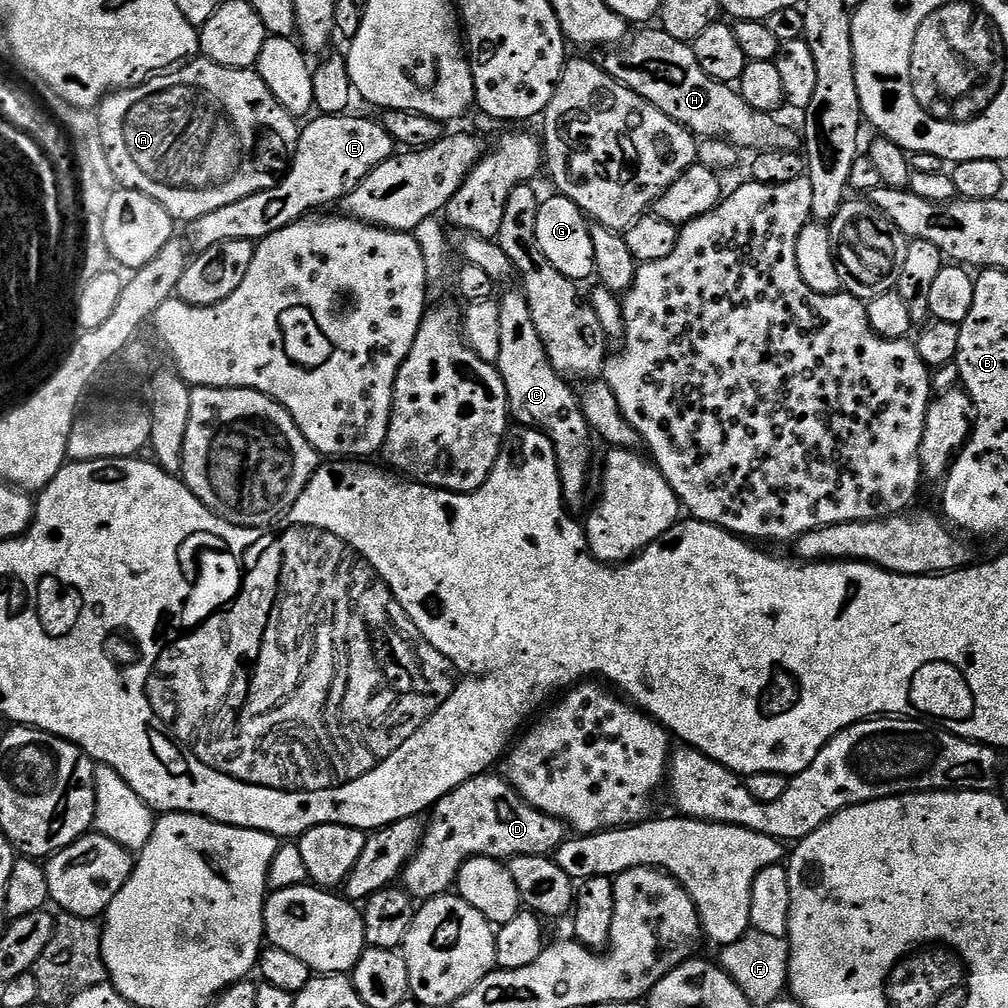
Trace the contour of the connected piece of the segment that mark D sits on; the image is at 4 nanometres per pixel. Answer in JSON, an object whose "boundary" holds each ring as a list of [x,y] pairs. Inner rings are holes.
{"boundary":[[[485,774],[472,779],[446,794],[431,809],[432,821],[427,821],[424,839],[420,841],[420,850],[402,873],[403,891],[417,901],[431,900],[433,896],[445,895],[455,885],[460,867],[475,856],[494,856],[511,858],[513,856],[546,856],[555,853],[556,848],[566,838],[565,825],[545,812],[539,812],[511,788],[507,780],[499,775]]]}

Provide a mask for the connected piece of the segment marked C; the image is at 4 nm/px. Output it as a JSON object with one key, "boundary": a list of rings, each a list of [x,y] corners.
{"boundary":[[[523,291],[508,292],[499,297],[498,303],[498,358],[494,361],[500,371],[502,382],[508,395],[508,410],[511,419],[520,426],[531,426],[540,429],[550,438],[556,455],[556,465],[560,471],[560,488],[564,491],[565,505],[573,513],[585,511],[584,499],[588,496],[588,463],[592,460],[592,440],[594,433],[584,417],[582,400],[572,393],[567,379],[554,370],[550,358],[546,354],[546,346],[542,342],[542,334],[538,334],[538,326],[534,326],[534,314],[530,314],[530,302],[524,297]]]}

